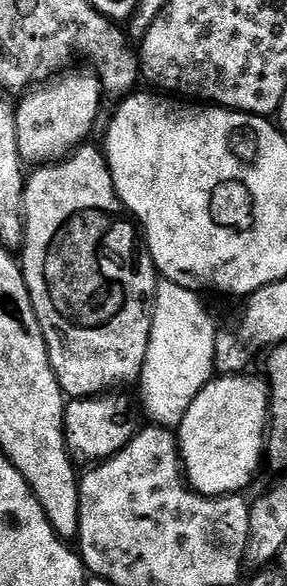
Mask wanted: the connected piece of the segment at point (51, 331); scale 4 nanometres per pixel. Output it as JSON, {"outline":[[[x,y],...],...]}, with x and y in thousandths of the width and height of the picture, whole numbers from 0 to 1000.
{"outline":[[[289,246],[251,254],[195,283],[150,280],[139,290],[105,292],[94,317],[80,323],[80,416],[73,422],[73,452],[80,476],[101,491],[108,517],[122,527],[122,538],[136,548],[136,558],[150,568],[150,578],[171,601],[171,614],[185,635],[199,642],[206,659],[233,676],[338,676],[394,652],[439,654],[446,645],[484,645],[498,630],[505,601],[519,594],[519,567],[533,541],[533,517],[540,514],[547,462],[540,445],[526,442],[526,432],[512,422],[512,406],[491,398],[491,387],[470,377],[453,358],[432,352],[401,324],[387,290],[373,285],[373,265],[355,254]]]}

